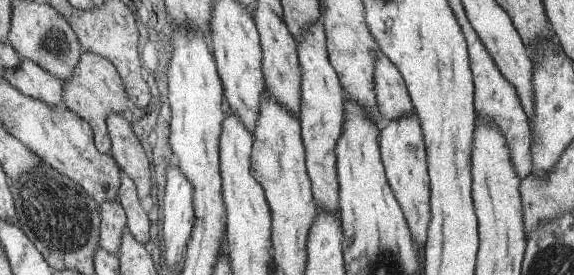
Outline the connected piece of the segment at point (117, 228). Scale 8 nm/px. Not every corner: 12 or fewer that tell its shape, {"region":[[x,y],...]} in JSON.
{"region":[[119,200],[101,206],[101,246],[117,254],[126,214]]}

